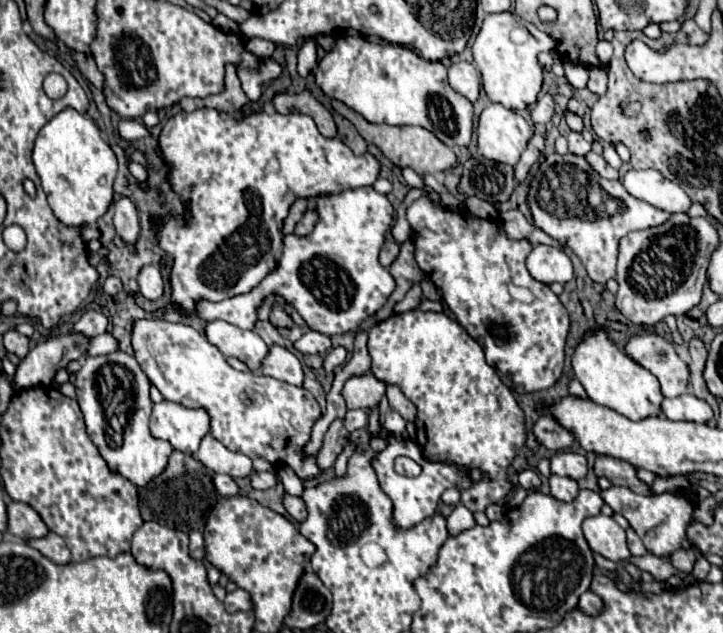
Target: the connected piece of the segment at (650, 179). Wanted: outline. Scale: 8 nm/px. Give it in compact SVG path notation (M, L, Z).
M630 169L622 183L634 197L668 213L686 213L692 205L690 197L682 191L682 187L668 181L662 173L654 169Z

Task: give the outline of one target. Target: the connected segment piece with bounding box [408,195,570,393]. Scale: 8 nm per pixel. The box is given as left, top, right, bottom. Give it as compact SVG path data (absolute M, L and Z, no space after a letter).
M424 195L408 207L408 223L414 231L412 239L416 245L418 267L436 285L442 301L450 307L456 321L472 339L480 343L488 365L494 367L500 375L508 377L510 387L518 393L532 393L554 385L562 375L564 343L570 323L566 309L550 291L550 287L534 281L526 269L526 257L532 251L532 243L526 239L510 239L498 221L450 211L432 203Z

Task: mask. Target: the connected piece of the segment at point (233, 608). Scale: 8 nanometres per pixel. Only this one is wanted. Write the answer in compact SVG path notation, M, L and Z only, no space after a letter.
M234 589L226 595L224 599L224 605L226 605L226 611L230 613L236 613L236 611L252 611L254 605L252 605L252 599L250 599L250 593L248 591L242 591L242 589Z

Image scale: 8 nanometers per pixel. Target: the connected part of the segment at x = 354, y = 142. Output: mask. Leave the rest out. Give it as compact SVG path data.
M346 119L338 125L338 139L344 145L348 145L352 149L352 153L356 153L356 155L366 153L366 141L358 135L358 131L354 129L354 125L350 121L346 121Z

